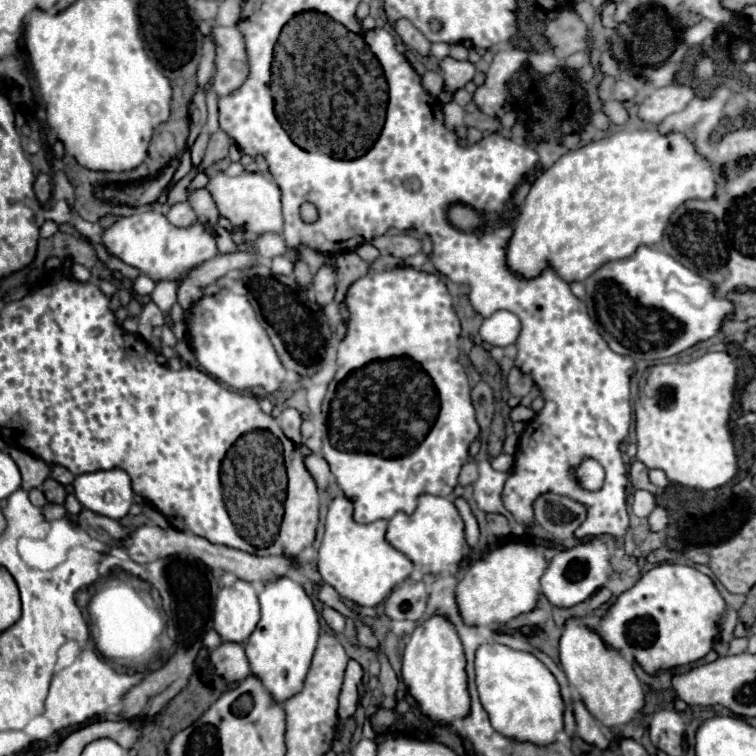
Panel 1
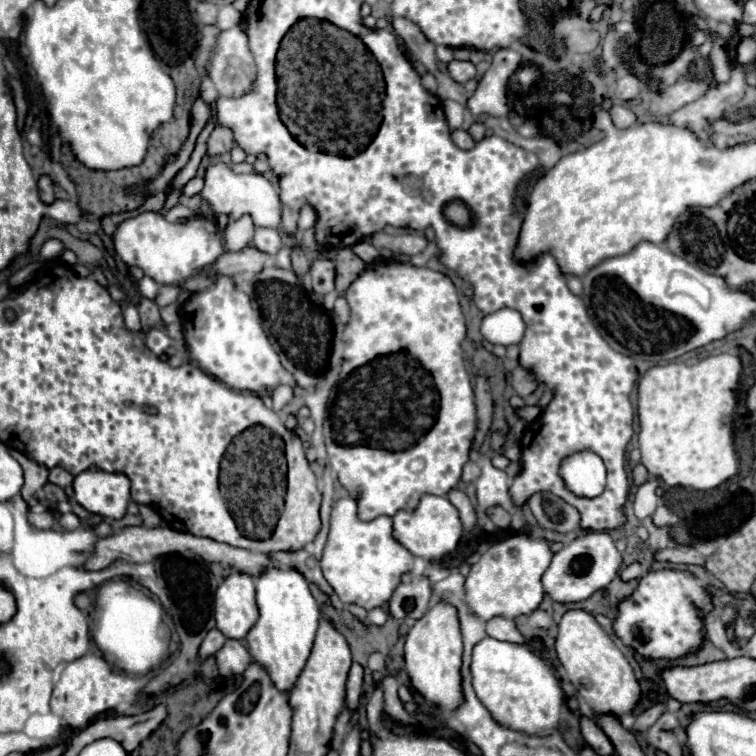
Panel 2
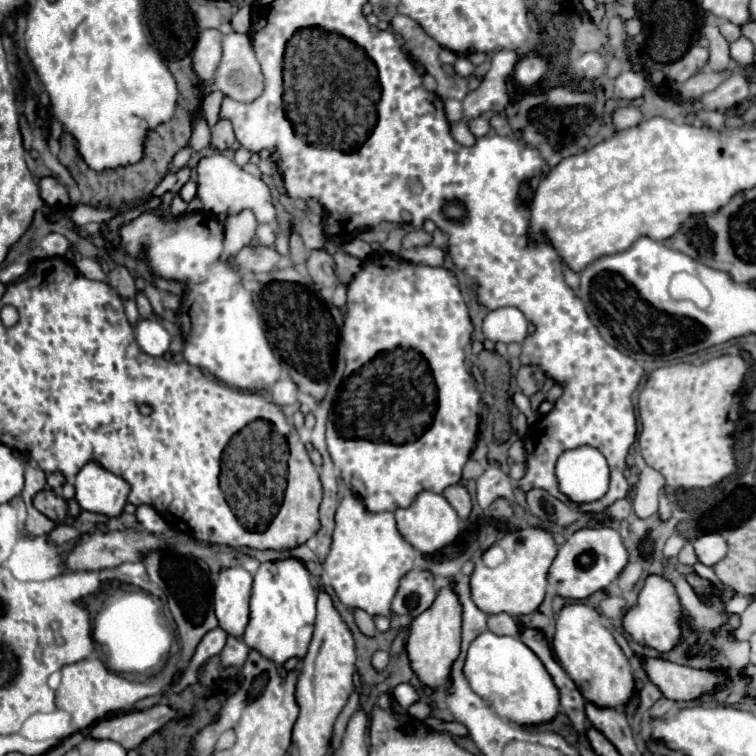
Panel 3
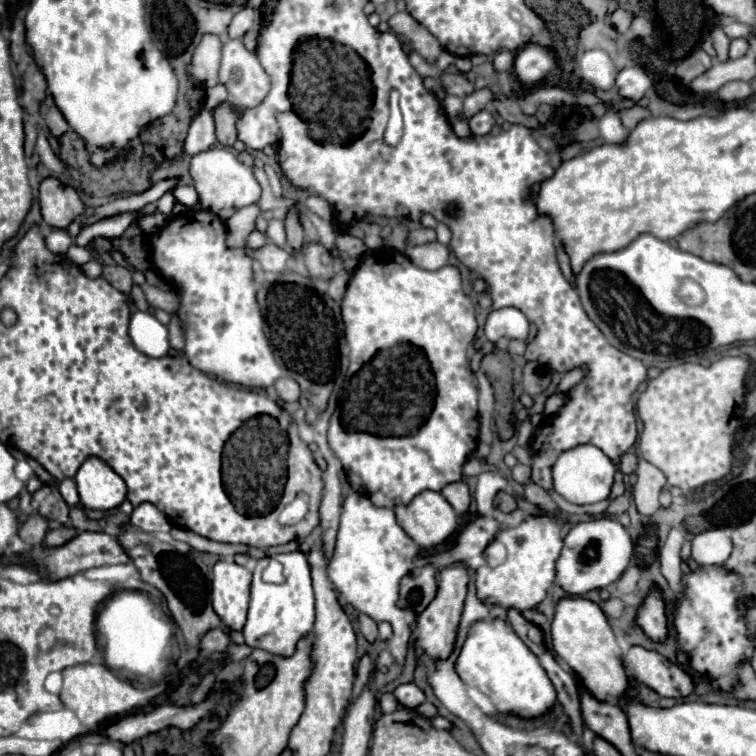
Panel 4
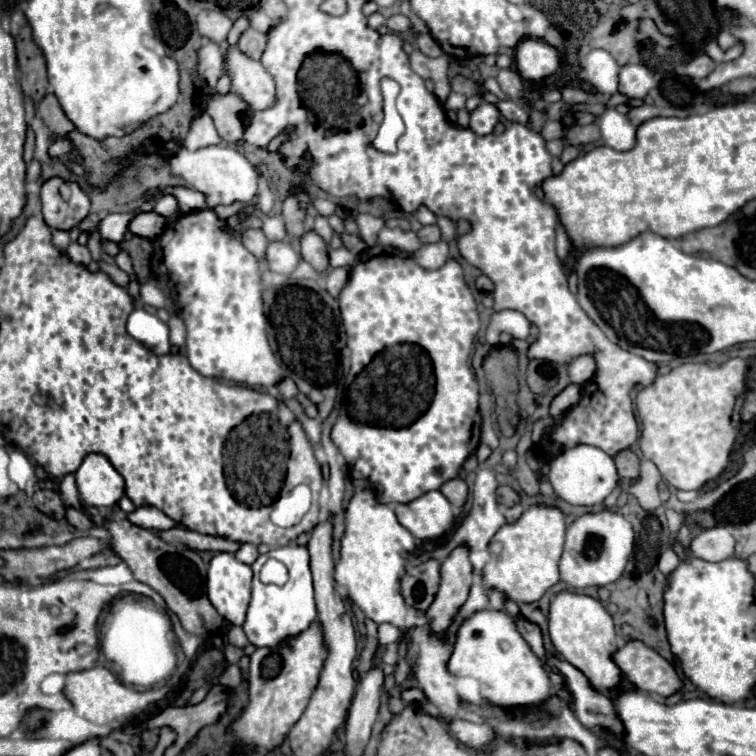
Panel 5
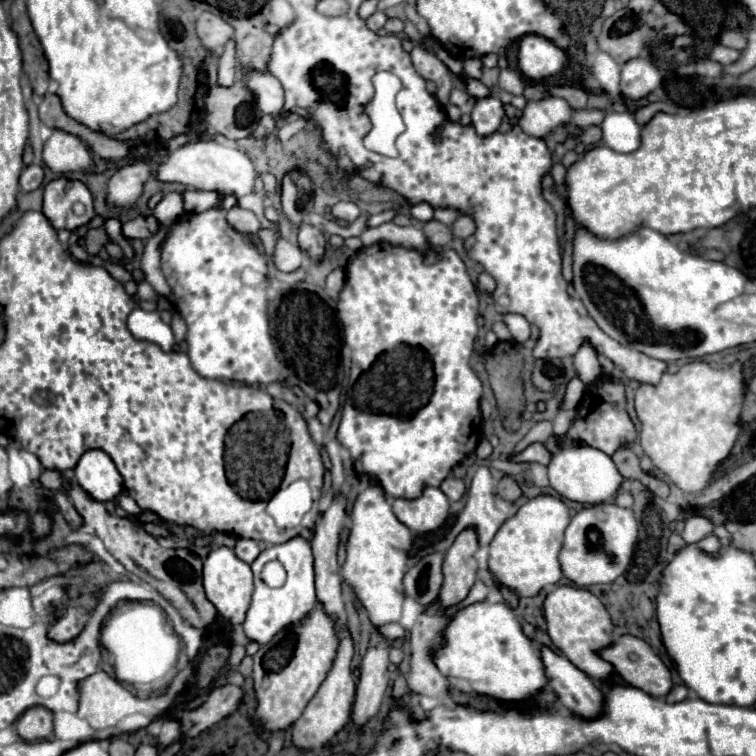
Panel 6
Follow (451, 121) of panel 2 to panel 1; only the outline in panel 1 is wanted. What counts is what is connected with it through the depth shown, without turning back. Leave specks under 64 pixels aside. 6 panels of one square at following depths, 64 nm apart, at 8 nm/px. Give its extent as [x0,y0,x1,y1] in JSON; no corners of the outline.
[444,102,464,130]

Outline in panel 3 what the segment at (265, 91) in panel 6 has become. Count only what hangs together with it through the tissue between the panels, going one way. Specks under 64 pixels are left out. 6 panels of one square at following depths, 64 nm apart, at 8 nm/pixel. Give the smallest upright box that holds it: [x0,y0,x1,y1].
[216,32,264,102]

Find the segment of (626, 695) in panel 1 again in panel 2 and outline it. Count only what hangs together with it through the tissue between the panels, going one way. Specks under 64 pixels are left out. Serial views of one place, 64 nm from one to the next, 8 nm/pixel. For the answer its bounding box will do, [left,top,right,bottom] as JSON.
[556,610,640,716]

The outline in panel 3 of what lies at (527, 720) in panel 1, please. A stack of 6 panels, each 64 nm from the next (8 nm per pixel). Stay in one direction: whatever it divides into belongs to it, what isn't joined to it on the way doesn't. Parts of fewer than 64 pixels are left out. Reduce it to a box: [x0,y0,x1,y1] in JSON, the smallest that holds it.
[464,630,558,724]

